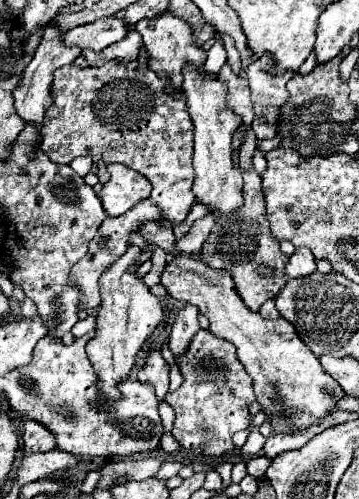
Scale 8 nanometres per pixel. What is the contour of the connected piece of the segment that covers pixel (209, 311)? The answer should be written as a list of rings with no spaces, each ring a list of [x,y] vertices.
[[[178,256],[164,268],[162,286],[172,298],[196,306],[200,314],[210,320],[210,332],[214,336],[220,336],[236,346],[240,362],[254,380],[252,386],[256,402],[268,414],[276,434],[292,434],[324,420],[330,414],[332,398],[328,396],[328,390],[342,392],[340,386],[322,370],[318,358],[296,336],[292,324],[284,318],[266,320],[244,308],[240,296],[236,296],[232,276],[228,276],[228,272],[214,272],[202,262],[200,256]]]

